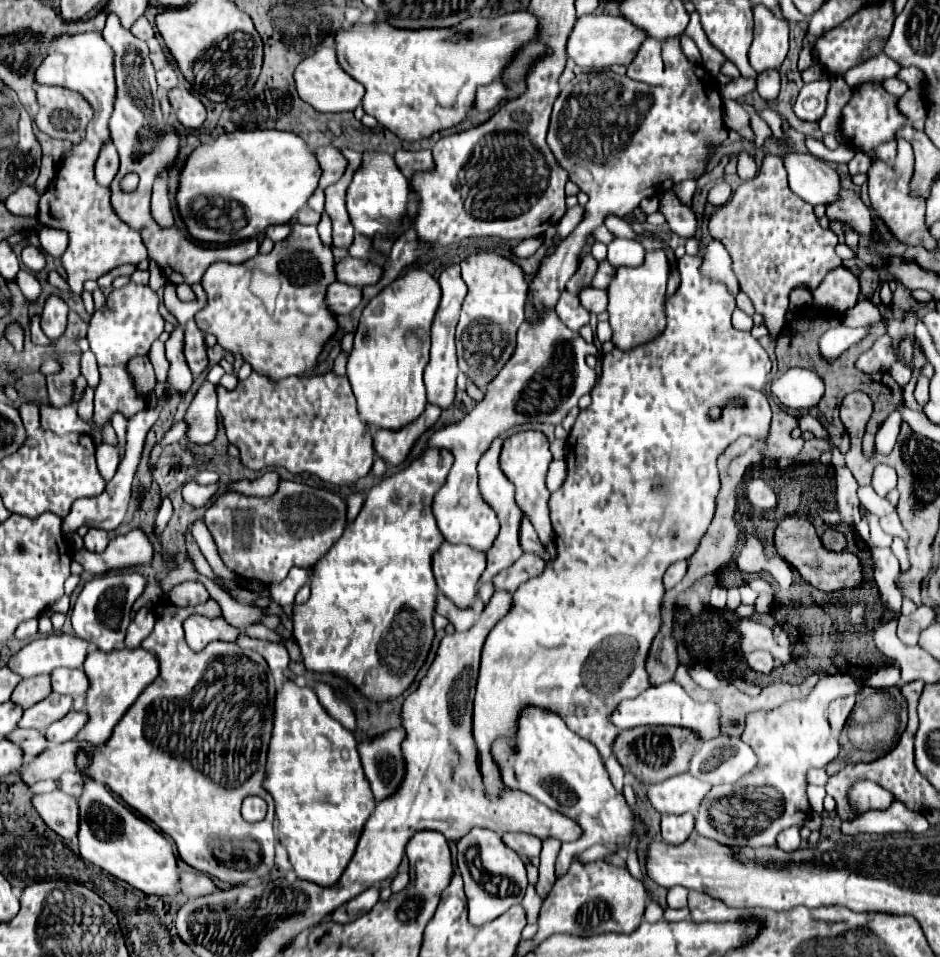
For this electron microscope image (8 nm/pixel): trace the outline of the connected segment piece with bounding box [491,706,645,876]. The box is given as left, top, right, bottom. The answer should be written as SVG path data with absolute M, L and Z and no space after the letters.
M525 706L517 718L515 734L497 738L491 750L501 778L509 788L523 790L545 806L561 810L583 828L583 836L577 842L561 844L555 862L557 876L565 874L573 856L581 854L589 846L607 844L615 852L627 848L633 826L639 828L639 836L645 832L643 824L635 820L633 810L627 806L623 794L615 792L597 748L571 732L557 712L541 706Z

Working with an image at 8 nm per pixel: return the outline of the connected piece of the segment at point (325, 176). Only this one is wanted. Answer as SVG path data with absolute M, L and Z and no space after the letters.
M321 146L313 150L319 166L321 166L321 180L319 180L319 188L325 190L327 186L331 186L333 182L337 182L337 178L341 178L341 174L345 172L345 158L339 154L337 148L333 146Z

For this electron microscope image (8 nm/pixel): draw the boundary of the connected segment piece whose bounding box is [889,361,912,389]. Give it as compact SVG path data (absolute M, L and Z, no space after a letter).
M897 361L890 367L889 373L902 389L909 383L912 376L912 370Z

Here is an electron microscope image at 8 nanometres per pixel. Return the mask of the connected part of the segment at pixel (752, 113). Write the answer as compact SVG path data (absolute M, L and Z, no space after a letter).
M742 104L743 108L749 113L750 125L753 132L756 134L755 145L762 148L764 141L771 138L772 132L767 123L757 114L756 110L749 105Z

